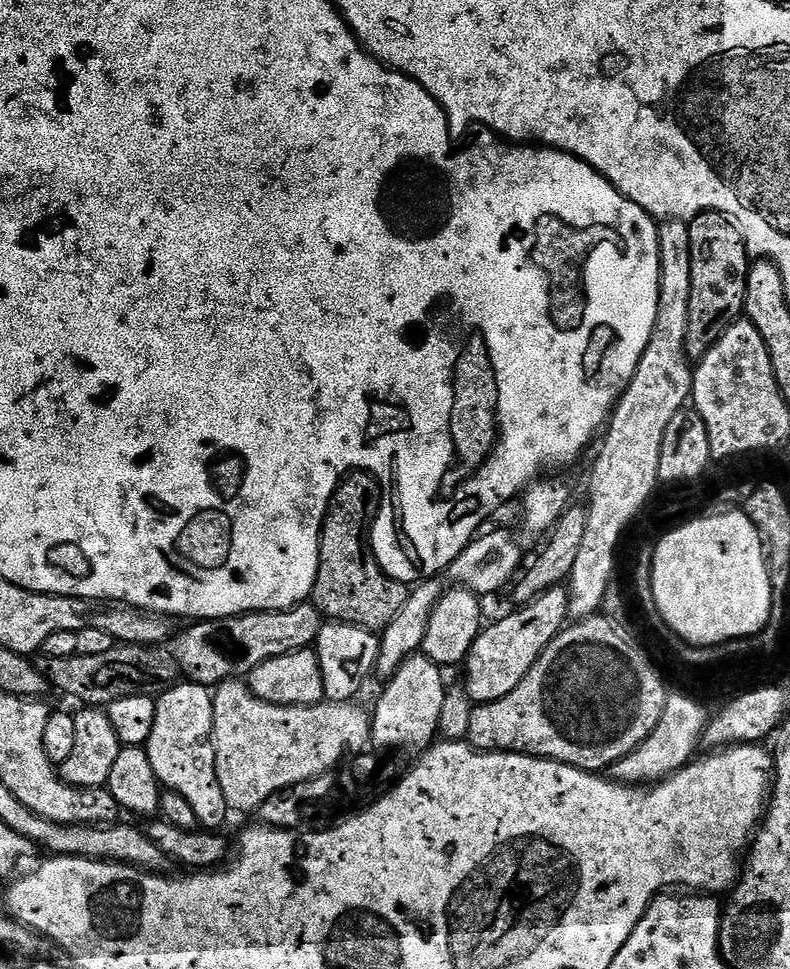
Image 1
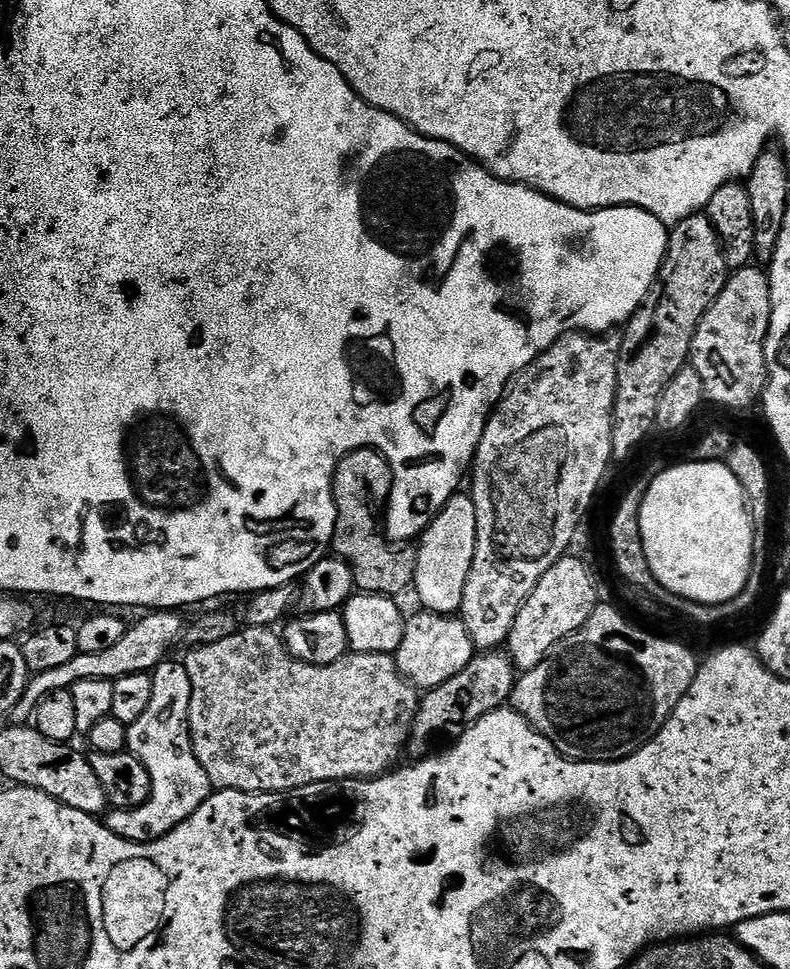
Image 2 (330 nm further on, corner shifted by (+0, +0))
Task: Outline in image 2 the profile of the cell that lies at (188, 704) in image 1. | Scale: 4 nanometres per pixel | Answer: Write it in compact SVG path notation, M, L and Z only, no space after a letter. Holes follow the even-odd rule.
M165 658L151 673L154 682L154 695L150 698L150 706L138 718L138 722L128 725L127 751L138 758L142 766L149 771L152 782L152 796L142 806L127 814L112 814L107 817L109 830L118 834L118 838L129 840L135 844L149 844L161 840L171 834L178 825L190 819L208 801L214 789L206 770L202 770L202 762L194 754L192 735L190 734L190 702L192 701L192 683L186 666L179 660Z

